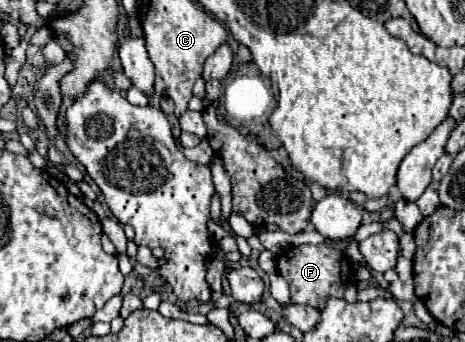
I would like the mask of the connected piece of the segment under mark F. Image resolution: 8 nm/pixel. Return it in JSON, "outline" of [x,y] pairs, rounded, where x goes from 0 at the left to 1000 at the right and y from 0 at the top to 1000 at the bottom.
{"outline":[[[645,713],[637,725],[606,737],[594,754],[594,766],[598,766],[602,807],[624,830],[628,883],[632,889],[662,889],[684,906],[697,901],[697,883],[705,865],[735,871],[744,830],[757,807],[757,778],[744,760],[744,749],[705,713]]]}

